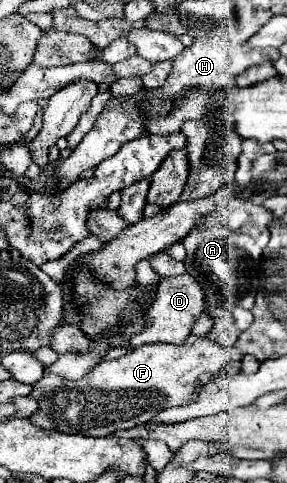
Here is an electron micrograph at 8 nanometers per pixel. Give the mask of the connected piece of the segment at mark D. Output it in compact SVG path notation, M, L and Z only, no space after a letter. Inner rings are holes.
M175 276L175 278L161 278L157 284L157 298L155 304L145 314L145 326L141 332L133 334L129 340L129 350L135 350L143 344L155 344L155 342L171 342L171 344L183 344L191 332L193 322L203 314L205 310L205 294L201 286L189 276Z

